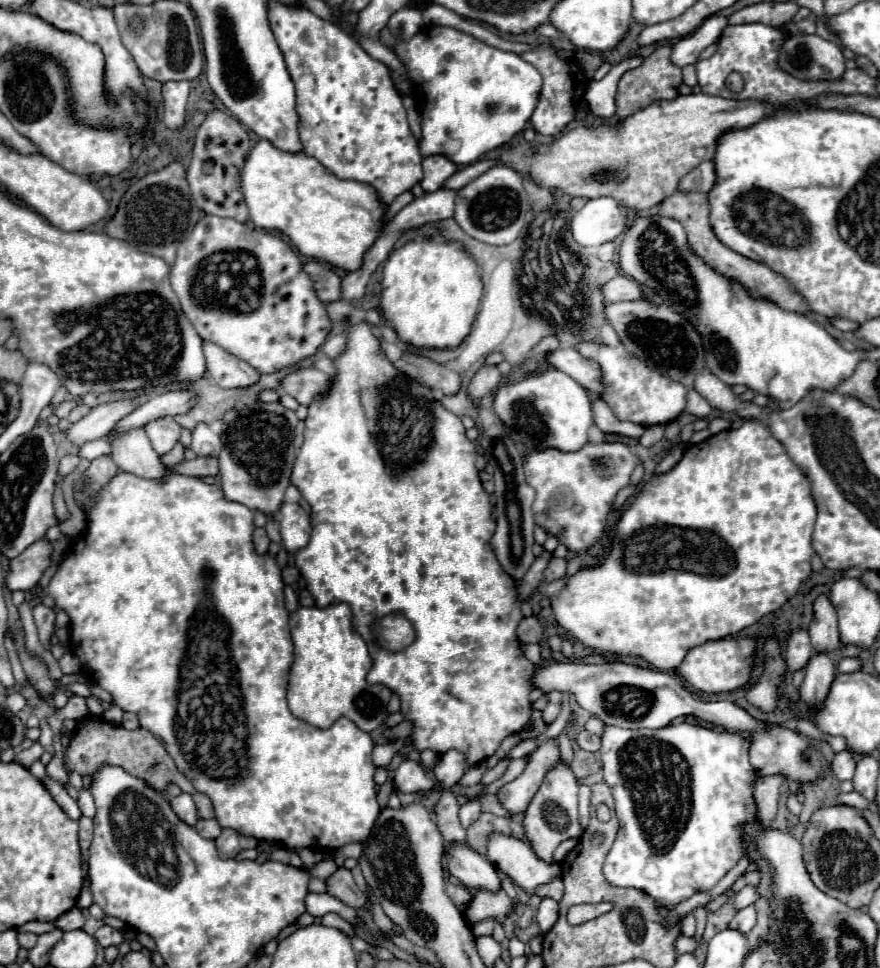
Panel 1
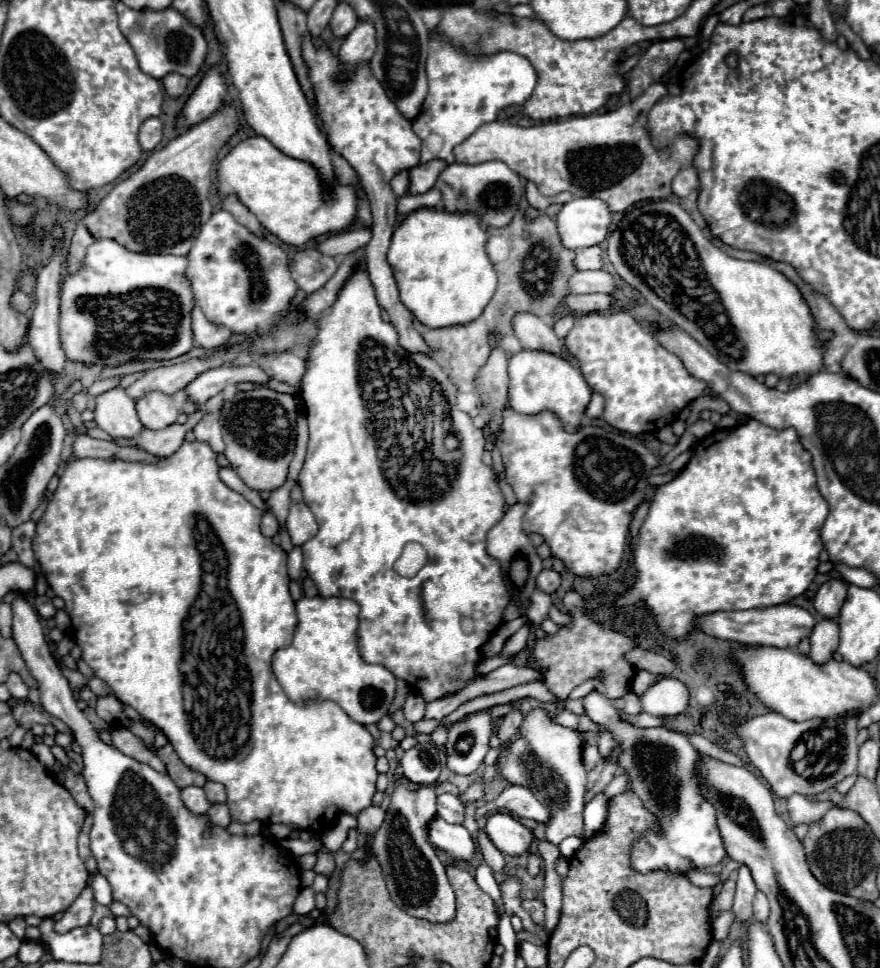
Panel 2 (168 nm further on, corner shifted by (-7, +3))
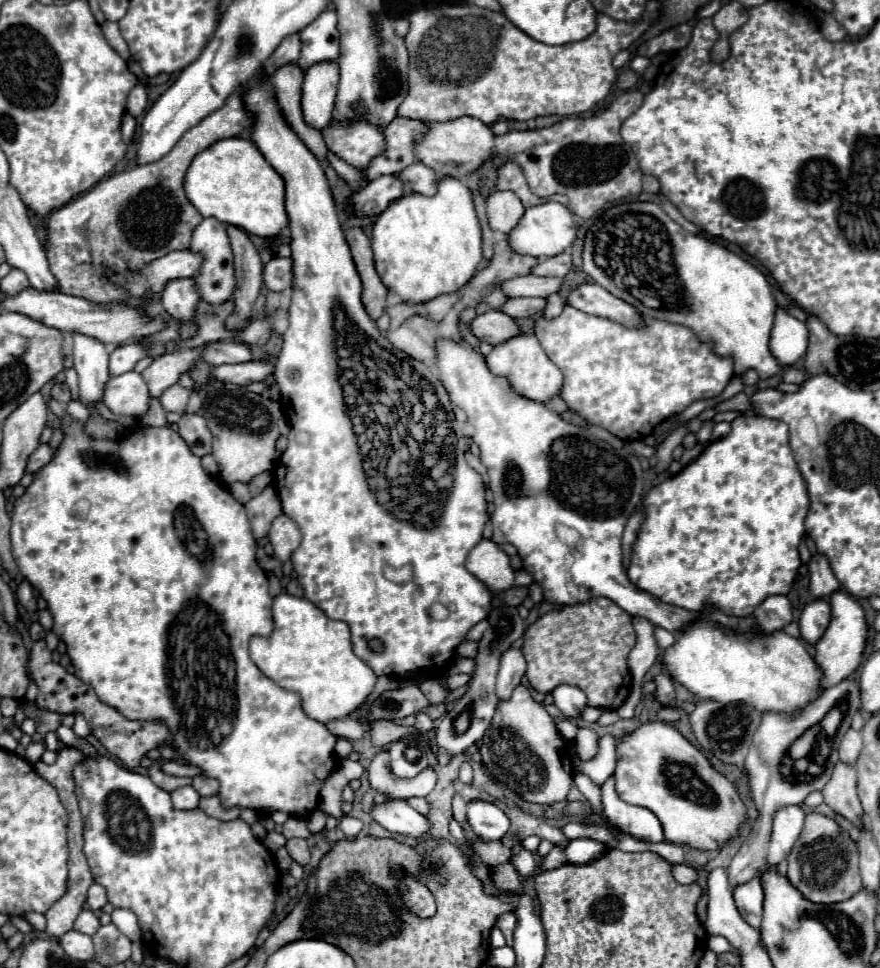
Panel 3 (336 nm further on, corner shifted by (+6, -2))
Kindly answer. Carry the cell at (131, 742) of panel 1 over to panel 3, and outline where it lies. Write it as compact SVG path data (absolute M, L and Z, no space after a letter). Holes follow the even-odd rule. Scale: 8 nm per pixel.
M153 762L153 766L149 768L149 778L151 778L159 788L163 788L163 790L167 790L167 792L173 792L173 790L177 790L177 788L181 788L181 786L191 784L191 778L187 778L187 776L179 778L179 776L163 774L161 768L159 768L159 764L161 764L161 762Z

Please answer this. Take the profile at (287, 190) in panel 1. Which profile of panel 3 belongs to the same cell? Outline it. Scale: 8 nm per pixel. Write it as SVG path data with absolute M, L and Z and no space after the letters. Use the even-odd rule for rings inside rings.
M225 138L199 152L185 172L183 188L201 216L215 216L219 222L239 226L261 238L275 238L287 228L283 178L267 164L251 140Z

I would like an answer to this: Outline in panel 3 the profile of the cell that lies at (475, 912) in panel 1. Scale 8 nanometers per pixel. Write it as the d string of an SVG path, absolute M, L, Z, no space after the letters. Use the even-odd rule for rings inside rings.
M455 794L453 796L453 816L457 818L457 822L465 822L465 814L467 814L467 802Z

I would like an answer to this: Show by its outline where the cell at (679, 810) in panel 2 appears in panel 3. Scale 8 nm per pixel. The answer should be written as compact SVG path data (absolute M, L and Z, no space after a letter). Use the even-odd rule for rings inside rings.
M559 684L553 688L551 692L553 696L553 704L569 718L575 718L581 714L581 710L587 706L587 700L583 698L583 692L577 686L569 686L569 684Z

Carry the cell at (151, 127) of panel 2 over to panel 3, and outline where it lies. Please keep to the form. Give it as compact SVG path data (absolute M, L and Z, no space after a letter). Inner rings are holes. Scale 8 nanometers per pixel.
M123 114L123 120L121 120L121 134L123 134L123 140L125 140L125 142L131 142L133 132L135 132L135 118L133 118L131 114Z

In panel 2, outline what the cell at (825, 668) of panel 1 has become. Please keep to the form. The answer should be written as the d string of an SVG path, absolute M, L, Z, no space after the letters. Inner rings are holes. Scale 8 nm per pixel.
M820 621L810 635L810 659L816 665L824 665L838 649L838 625L836 621Z

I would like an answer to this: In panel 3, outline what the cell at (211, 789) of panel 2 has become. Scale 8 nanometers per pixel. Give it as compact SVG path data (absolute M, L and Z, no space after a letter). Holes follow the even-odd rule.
M195 776L195 778L193 778L193 788L195 788L201 796L211 796L211 794L217 794L219 782L217 782L215 778L209 778L209 776Z

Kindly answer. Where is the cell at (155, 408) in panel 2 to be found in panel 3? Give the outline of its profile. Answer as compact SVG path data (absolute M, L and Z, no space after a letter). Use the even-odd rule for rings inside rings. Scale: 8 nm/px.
M131 370L119 376L111 376L103 390L103 404L111 412L125 416L141 416L147 412L149 390L141 374Z

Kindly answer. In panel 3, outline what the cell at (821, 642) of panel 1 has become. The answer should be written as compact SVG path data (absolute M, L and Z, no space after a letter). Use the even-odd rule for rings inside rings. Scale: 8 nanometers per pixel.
M815 554L809 560L809 576L811 576L811 594L813 598L829 598L835 590L839 590L839 582L829 566L827 556Z

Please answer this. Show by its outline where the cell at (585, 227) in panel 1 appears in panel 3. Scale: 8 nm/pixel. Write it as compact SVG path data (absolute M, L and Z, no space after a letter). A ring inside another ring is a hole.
M545 202L545 204L531 206L525 210L523 218L507 234L507 242L515 254L539 258L539 256L561 254L565 248L569 248L575 242L575 236L577 236L577 222L573 218L573 212L559 202Z

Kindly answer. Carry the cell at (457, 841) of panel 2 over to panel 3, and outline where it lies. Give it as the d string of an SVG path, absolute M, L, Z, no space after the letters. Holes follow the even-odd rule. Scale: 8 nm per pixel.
M389 798L381 804L373 804L369 816L389 832L407 834L413 838L421 838L429 832L427 818L411 810L411 806L407 806L407 802L401 798Z

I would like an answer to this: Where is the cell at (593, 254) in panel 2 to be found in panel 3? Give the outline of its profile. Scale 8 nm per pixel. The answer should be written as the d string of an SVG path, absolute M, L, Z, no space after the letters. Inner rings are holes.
M557 254L551 258L539 258L537 266L531 268L535 276L559 276L563 278L573 268L569 254Z

